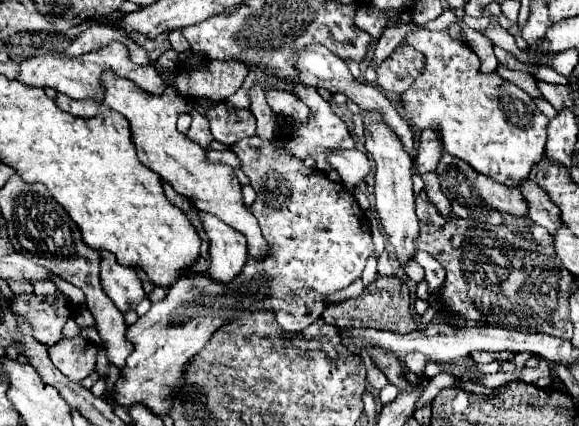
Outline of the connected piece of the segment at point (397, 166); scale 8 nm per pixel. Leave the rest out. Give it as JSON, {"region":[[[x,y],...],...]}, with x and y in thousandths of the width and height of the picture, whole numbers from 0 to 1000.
{"region":[[[651,268],[627,272],[630,291],[630,347],[648,376],[648,493],[655,502],[655,516],[661,526],[665,549],[672,554],[672,568],[682,582],[686,615],[699,624],[717,601],[717,559],[724,554],[724,516],[717,502],[717,460],[713,460],[713,432],[710,432],[710,371],[699,362],[689,324],[658,286]]]}

